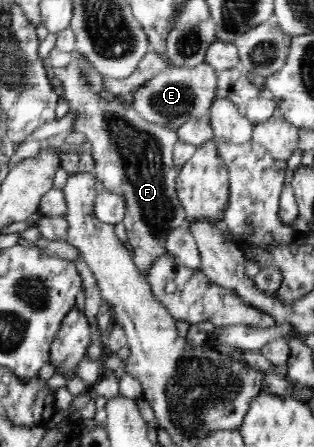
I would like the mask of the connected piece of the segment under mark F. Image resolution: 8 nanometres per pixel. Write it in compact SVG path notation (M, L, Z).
M83 57L82 59L72 58L65 68L53 67L55 78L63 86L63 96L69 103L68 112L77 113L77 119L72 125L73 131L85 135L86 145L83 149L89 148L89 155L95 161L94 177L109 192L121 195L125 201L125 225L127 238L132 248L132 259L145 276L151 269L151 264L160 256L168 252L166 249L167 234L182 225L186 225L186 213L182 209L182 203L178 201L176 181L178 172L175 169L173 161L174 147L178 142L177 128L169 130L164 126L147 122L133 108L123 105L123 98L120 95L113 95L105 90L103 85L103 76L97 72L97 69Z

